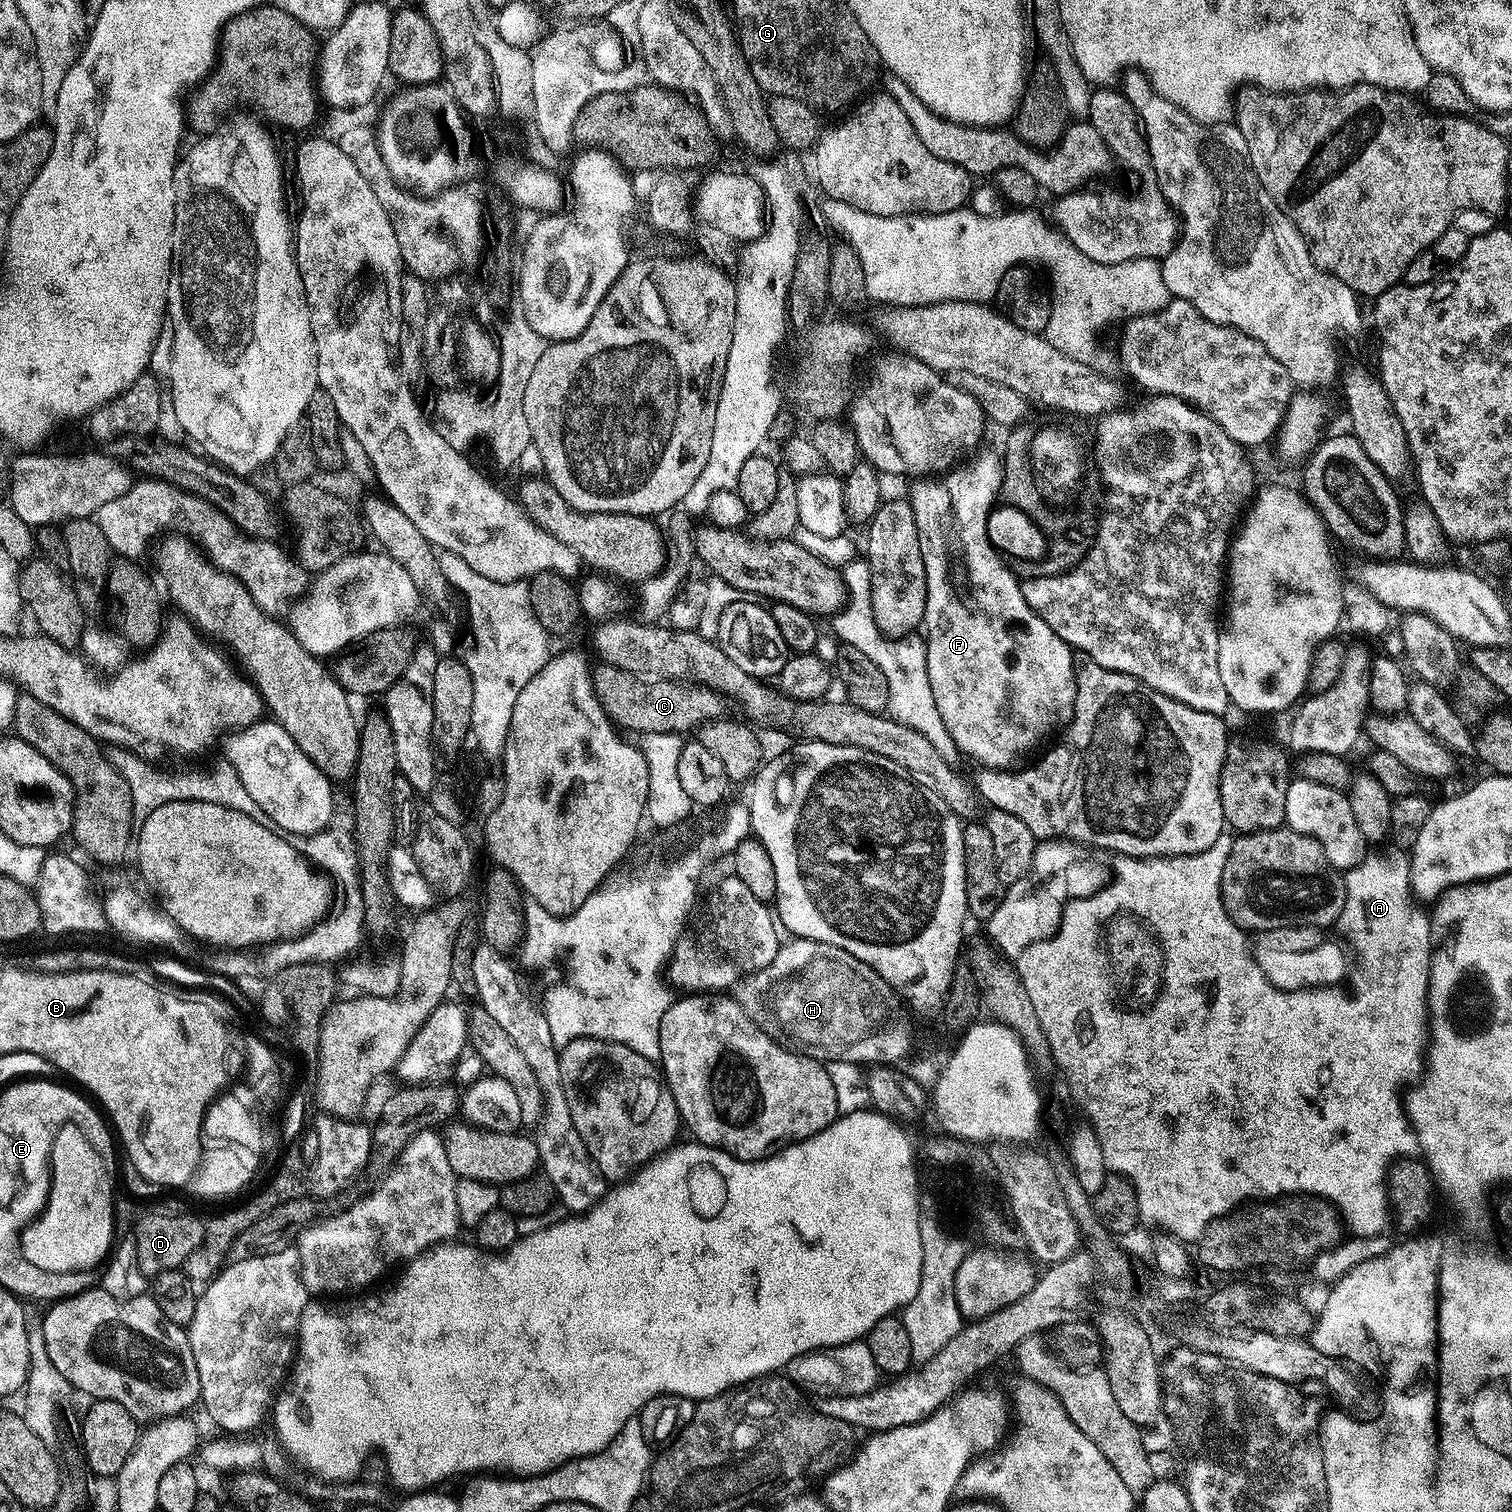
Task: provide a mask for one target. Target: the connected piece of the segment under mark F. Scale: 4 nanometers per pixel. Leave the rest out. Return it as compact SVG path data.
M980 460L973 468L964 468L956 473L950 480L946 481L944 488L948 493L944 500L937 504L932 504L929 508L916 508L916 521L918 522L918 546L922 546L922 562L926 566L926 610L924 611L924 622L922 625L922 635L926 646L926 670L930 674L930 690L934 690L934 702L938 705L938 714L942 714L942 722L946 722L946 730L950 732L950 738L956 743L957 749L964 752L972 760L977 760L977 765L986 768L998 768L1008 770L1023 752L1028 752L1039 740L1044 740L1052 731L1063 729L1071 721L1072 707L1076 701L1076 667L1074 665L1074 652L1069 648L1068 643L1034 610L1028 612L1030 606L1020 589L1021 581L1014 578L1013 569L1009 561L1005 559L991 544L987 537L987 518L991 514L998 497L1001 495L1001 484L1003 482L1003 470L1001 461Z

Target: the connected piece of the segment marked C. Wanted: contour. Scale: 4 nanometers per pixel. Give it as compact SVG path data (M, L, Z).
M603 662L595 665L592 684L596 687L596 697L602 702L613 724L621 729L629 728L637 734L687 734L691 728L692 731L699 729L700 725L725 715L725 697L700 684L679 680L649 680Z

